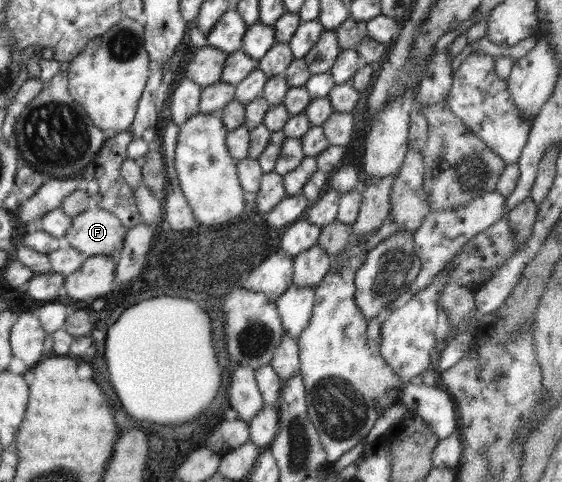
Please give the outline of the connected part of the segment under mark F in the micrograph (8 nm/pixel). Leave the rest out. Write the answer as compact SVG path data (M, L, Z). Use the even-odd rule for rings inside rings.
M92 206L72 217L62 241L88 256L112 256L123 247L127 232L114 213Z

